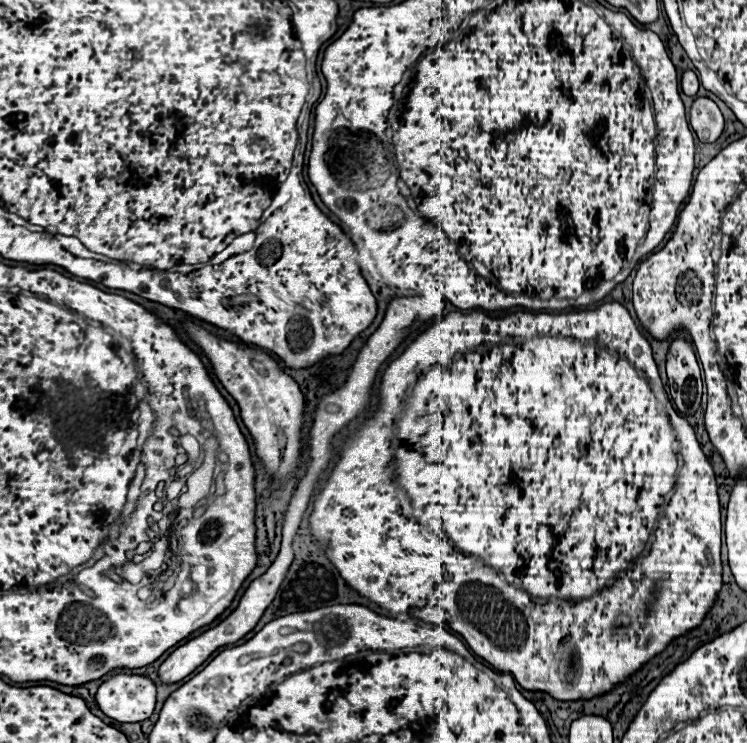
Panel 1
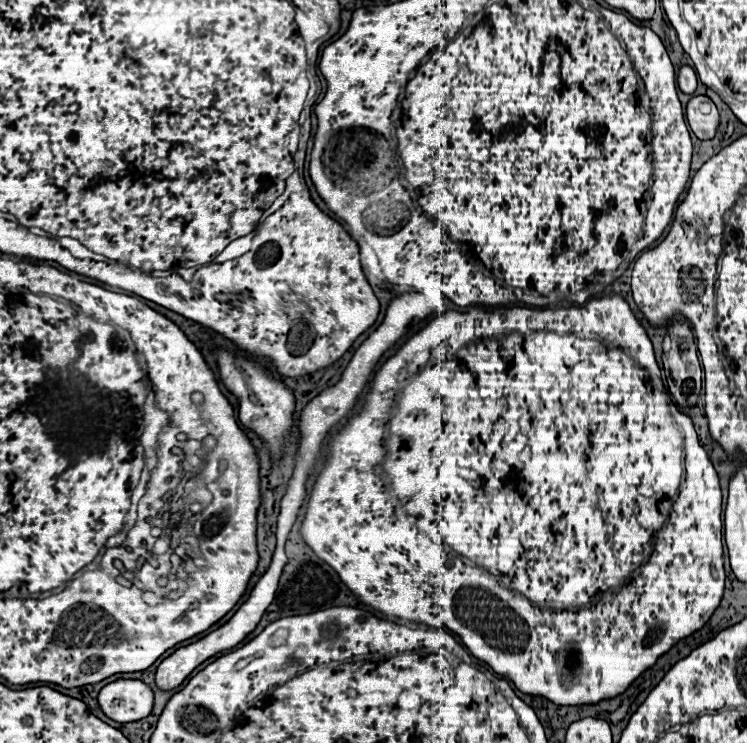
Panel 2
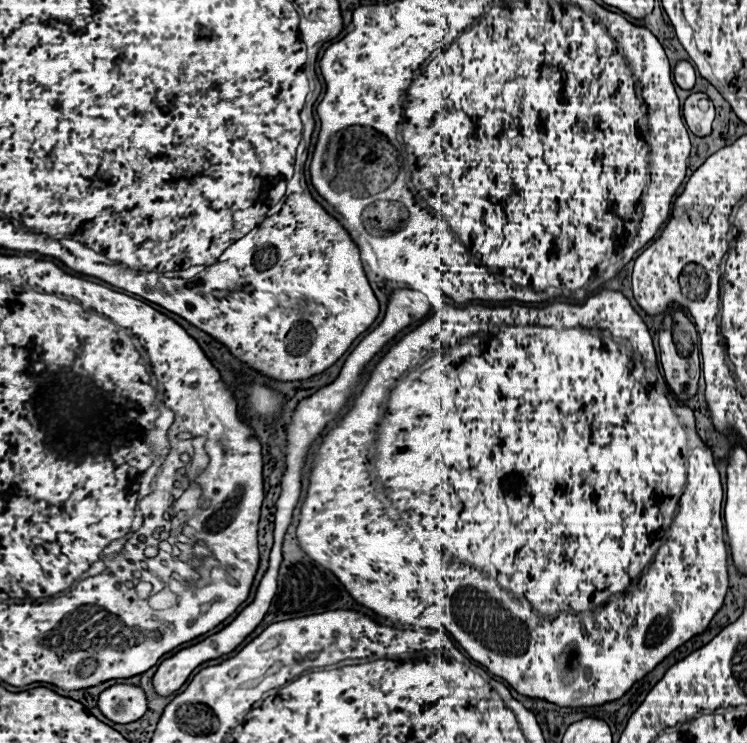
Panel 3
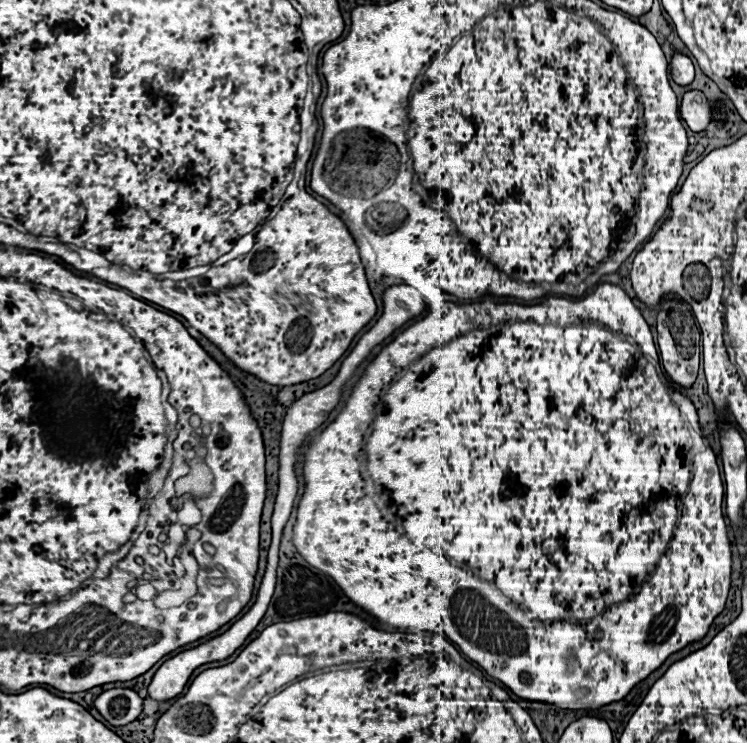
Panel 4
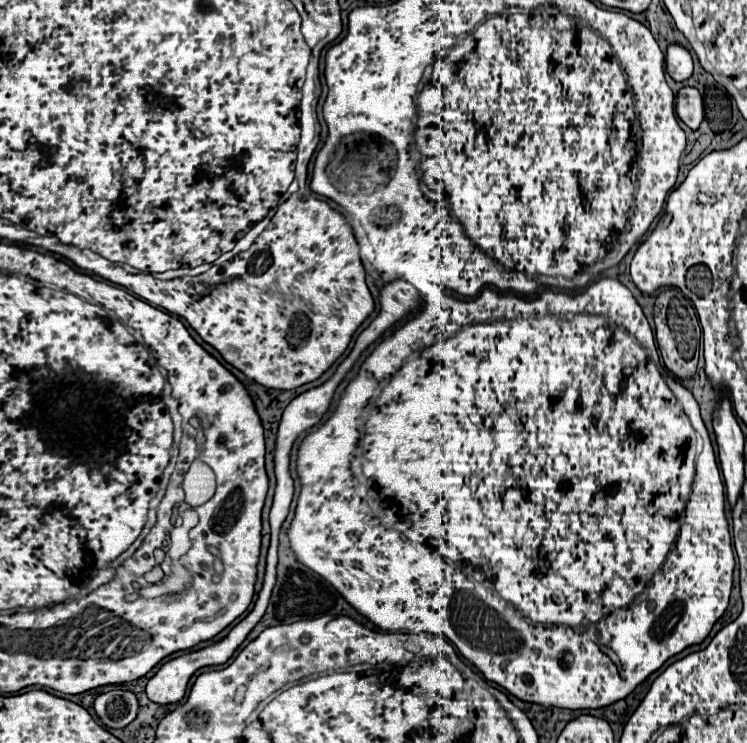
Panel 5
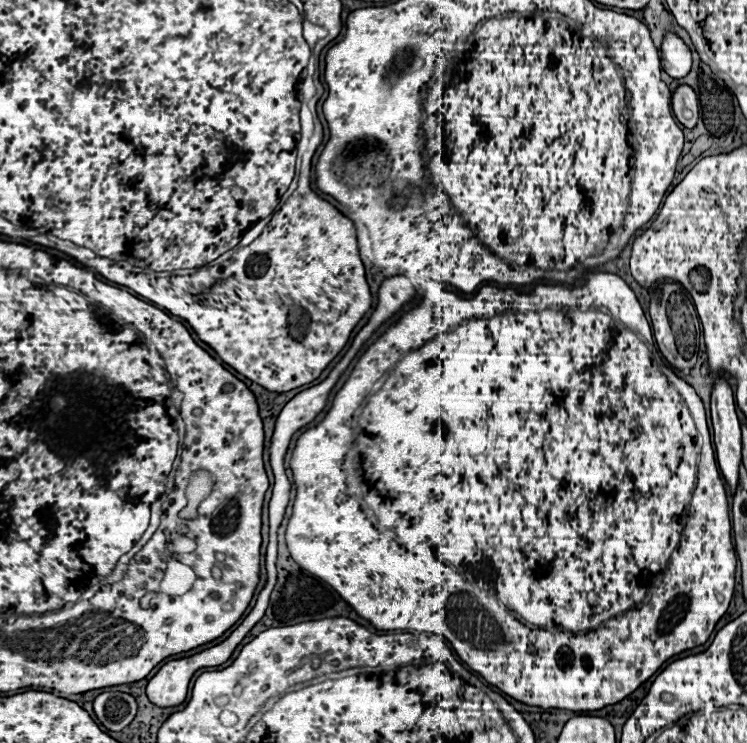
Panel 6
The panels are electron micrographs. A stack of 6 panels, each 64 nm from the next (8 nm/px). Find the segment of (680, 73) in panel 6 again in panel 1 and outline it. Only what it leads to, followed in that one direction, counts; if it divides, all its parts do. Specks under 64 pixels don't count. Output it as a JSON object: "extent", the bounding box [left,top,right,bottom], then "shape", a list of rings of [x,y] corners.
{"extent":[682,72,700,96],"shape":[[[684,72],[682,74],[682,92],[688,94],[688,96],[696,96],[700,84],[698,84],[698,76],[694,72]]]}

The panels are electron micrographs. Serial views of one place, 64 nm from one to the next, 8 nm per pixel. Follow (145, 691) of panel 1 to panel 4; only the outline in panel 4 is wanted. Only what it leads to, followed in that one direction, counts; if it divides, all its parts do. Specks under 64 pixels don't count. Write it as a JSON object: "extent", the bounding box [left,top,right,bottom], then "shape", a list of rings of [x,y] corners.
{"extent":[94,688,144,726],"shape":[[[132,688],[106,690],[96,698],[94,706],[112,726],[124,726],[134,722],[144,708],[142,698]]]}

